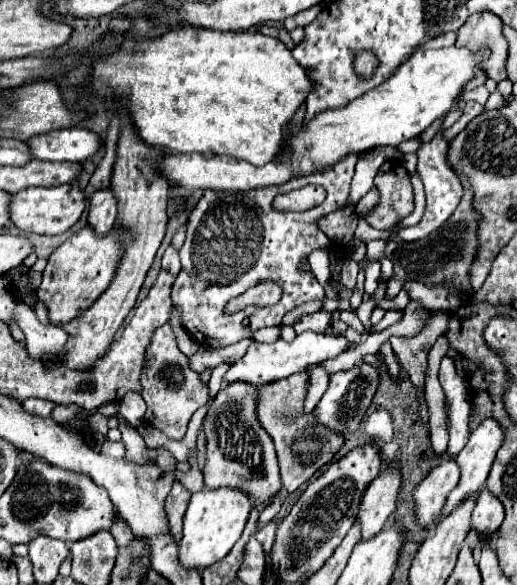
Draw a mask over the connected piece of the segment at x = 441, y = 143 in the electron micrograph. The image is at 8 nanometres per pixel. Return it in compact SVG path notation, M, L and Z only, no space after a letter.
M436 135L430 143L422 145L418 149L418 167L416 169L418 169L420 179L426 189L426 211L418 225L398 231L398 237L402 241L418 241L418 239L424 239L426 235L430 235L432 231L440 229L442 223L446 223L450 219L450 215L456 211L456 207L462 199L462 183L454 175L454 171L450 171L450 167L446 163L446 145L448 145L448 141L444 141L440 135Z

